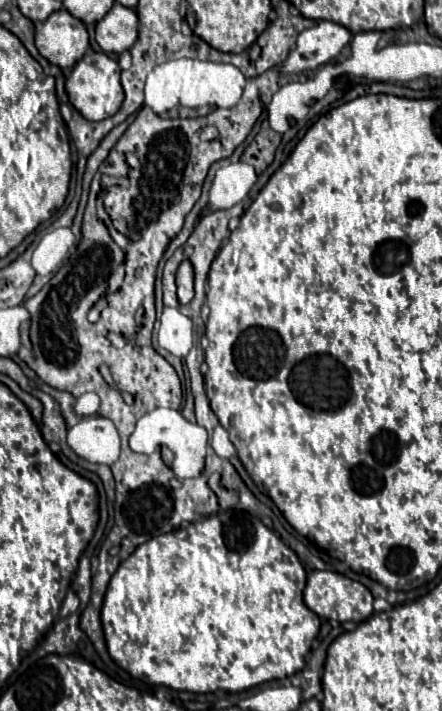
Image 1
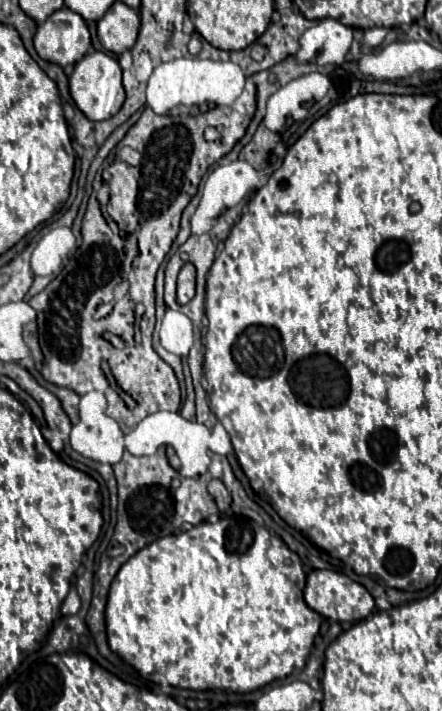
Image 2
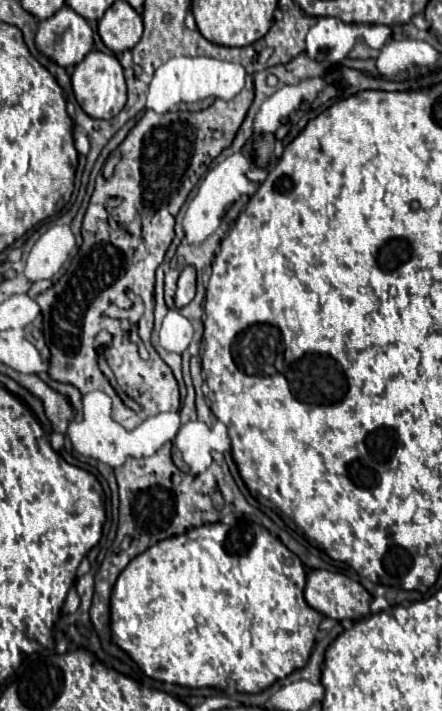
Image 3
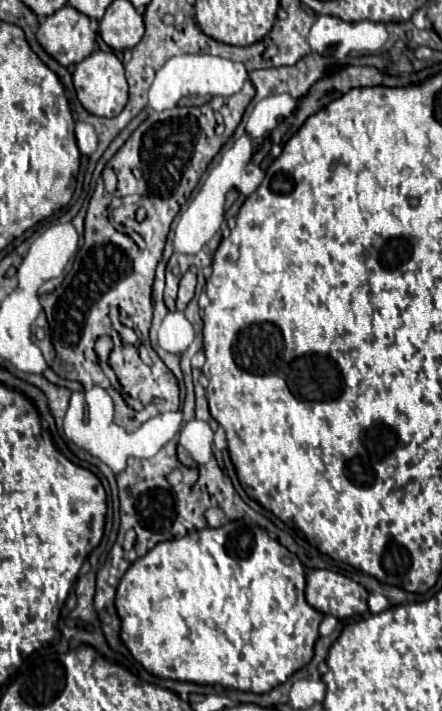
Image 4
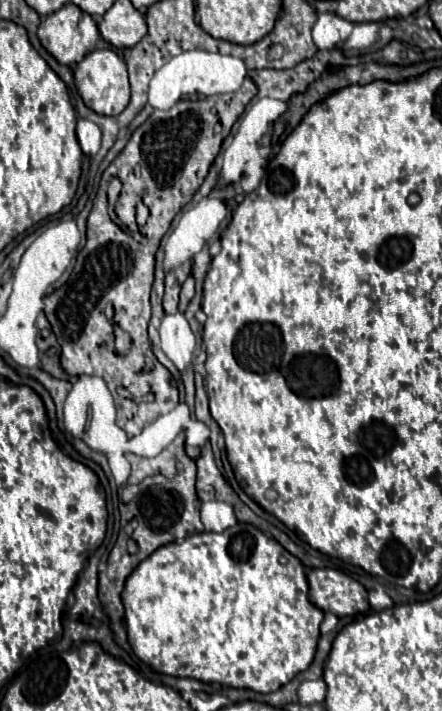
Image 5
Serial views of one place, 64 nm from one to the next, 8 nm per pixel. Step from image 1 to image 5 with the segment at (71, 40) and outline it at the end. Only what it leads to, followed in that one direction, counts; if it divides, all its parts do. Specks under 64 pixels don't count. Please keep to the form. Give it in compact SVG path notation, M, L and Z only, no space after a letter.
M68 2L64 4L64 8L48 14L40 26L38 26L38 38L42 42L42 46L60 62L60 64L78 64L88 52L92 52L96 48L96 42L100 38L98 34L98 26L92 20L92 16L88 16L86 12L82 12L76 4Z

